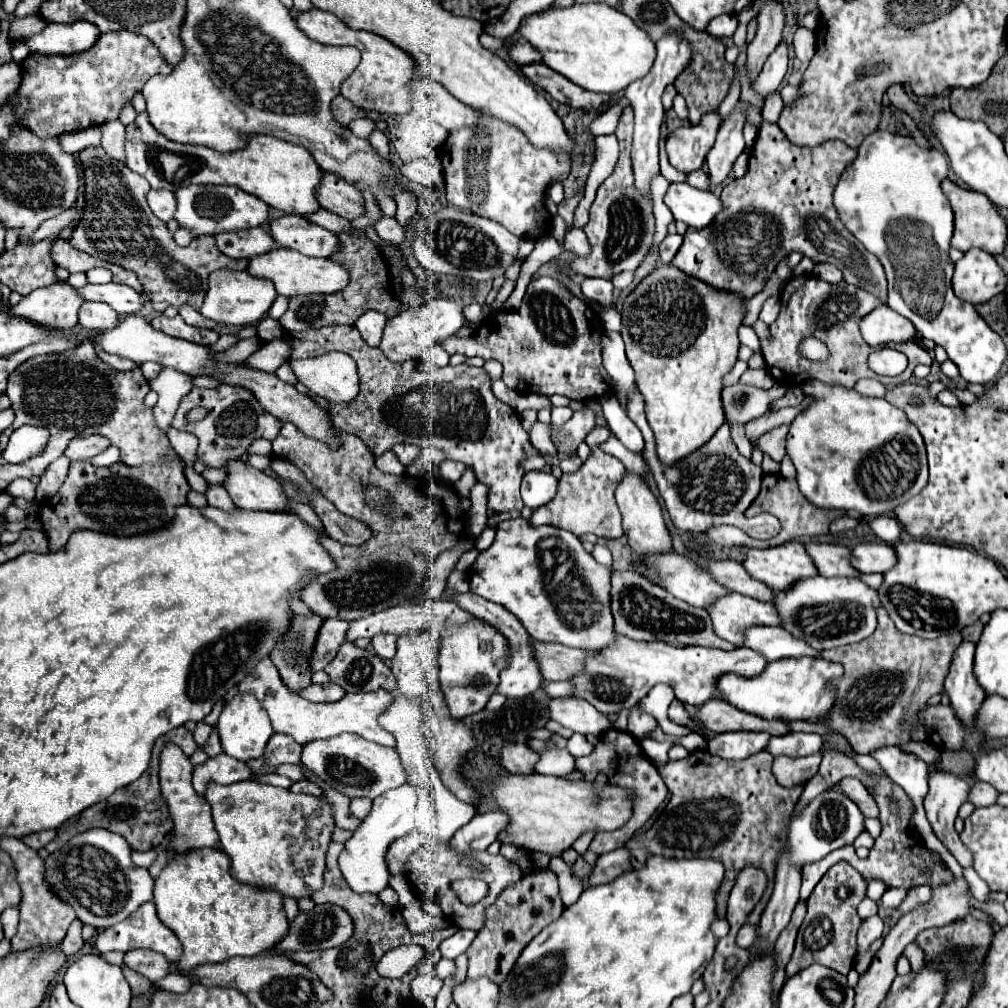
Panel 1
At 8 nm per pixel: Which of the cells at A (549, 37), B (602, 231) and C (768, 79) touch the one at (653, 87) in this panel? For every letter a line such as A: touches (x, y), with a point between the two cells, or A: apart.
A: touches (647, 72)
B: touches (631, 160)
C: apart

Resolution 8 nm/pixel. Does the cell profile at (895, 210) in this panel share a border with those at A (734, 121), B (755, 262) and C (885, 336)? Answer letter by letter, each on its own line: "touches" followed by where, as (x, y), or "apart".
A: apart
B: touches (853, 234)
C: touches (903, 317)

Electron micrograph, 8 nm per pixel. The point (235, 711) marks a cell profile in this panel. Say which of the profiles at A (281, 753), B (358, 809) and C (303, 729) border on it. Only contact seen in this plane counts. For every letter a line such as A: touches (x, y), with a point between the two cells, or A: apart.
A: touches (264, 751)
B: apart
C: touches (262, 707)

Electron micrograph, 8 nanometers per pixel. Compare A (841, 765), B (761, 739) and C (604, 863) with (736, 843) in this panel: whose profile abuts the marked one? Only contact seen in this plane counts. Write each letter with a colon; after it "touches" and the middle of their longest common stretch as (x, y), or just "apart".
A: touches (799, 795)
B: touches (727, 758)
C: touches (629, 856)

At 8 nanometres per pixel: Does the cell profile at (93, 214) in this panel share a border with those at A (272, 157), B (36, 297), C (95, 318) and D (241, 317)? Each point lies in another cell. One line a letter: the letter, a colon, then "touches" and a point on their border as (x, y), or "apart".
A: touches (139, 174)
B: apart
C: apart
D: touches (208, 277)

